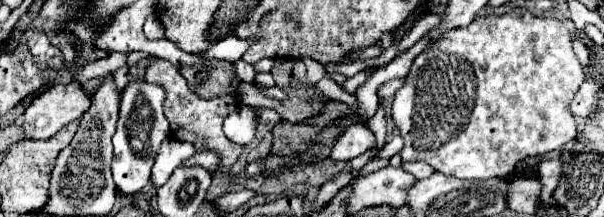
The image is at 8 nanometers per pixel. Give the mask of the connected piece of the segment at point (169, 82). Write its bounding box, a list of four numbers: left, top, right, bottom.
[146,57,242,171]

